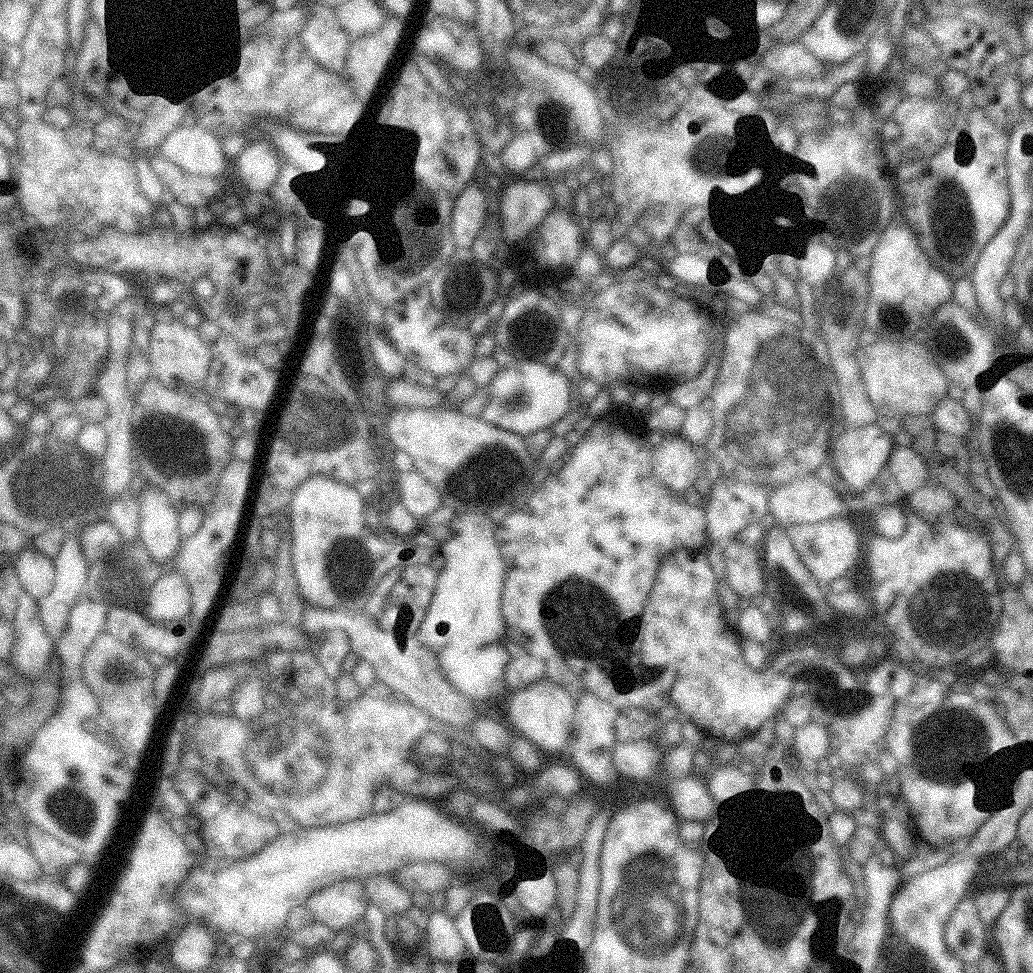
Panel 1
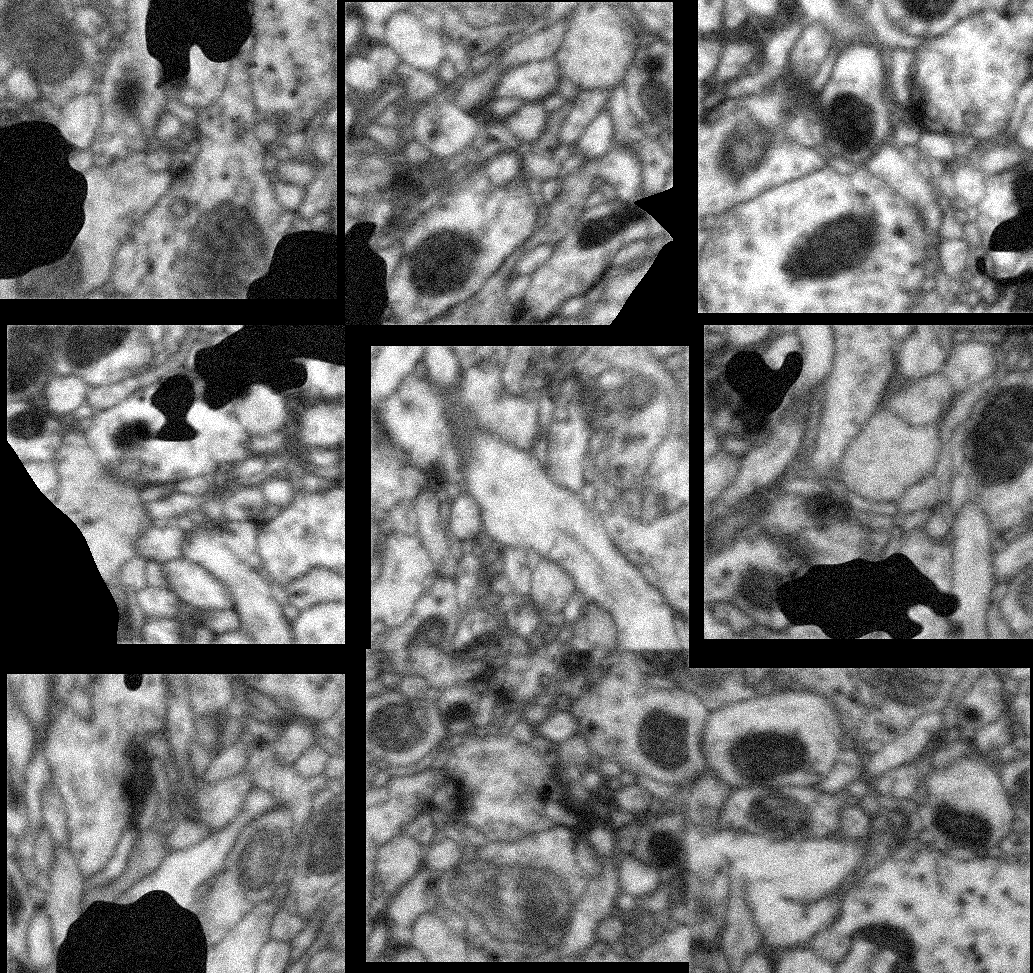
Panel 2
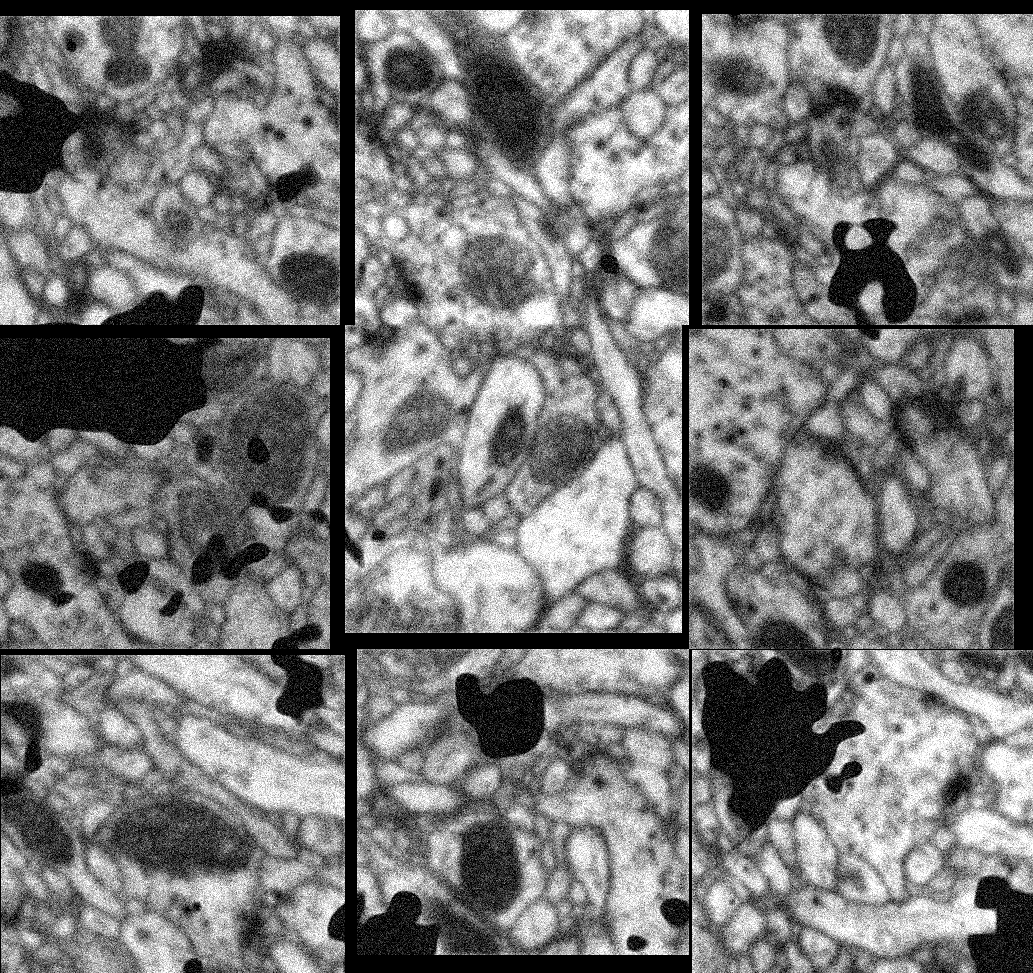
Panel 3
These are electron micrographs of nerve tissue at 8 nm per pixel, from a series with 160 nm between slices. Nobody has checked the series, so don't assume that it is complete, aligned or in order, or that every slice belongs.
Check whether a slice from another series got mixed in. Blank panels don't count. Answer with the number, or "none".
none

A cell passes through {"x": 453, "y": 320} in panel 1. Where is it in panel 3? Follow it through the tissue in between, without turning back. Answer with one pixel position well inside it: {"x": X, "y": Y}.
{"x": 642, "y": 112}

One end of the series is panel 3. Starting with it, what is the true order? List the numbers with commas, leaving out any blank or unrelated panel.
3, 2, 1

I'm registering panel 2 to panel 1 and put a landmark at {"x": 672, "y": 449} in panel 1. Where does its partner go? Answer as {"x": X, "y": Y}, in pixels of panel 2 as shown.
{"x": 414, "y": 837}

